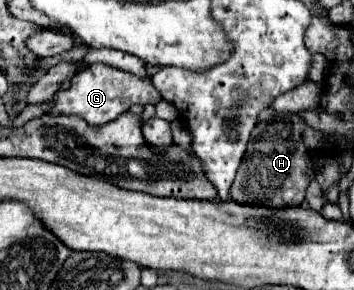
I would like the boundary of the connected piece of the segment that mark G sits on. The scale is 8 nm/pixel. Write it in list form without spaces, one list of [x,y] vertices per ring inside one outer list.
[[[91,64],[87,66],[83,72],[77,72],[71,80],[71,88],[69,90],[59,90],[57,92],[57,102],[51,108],[51,112],[47,112],[49,116],[59,116],[59,114],[75,114],[85,118],[89,124],[107,124],[111,120],[115,120],[117,116],[121,116],[123,112],[127,112],[133,104],[157,104],[161,100],[159,92],[155,90],[155,86],[151,84],[151,78],[137,78],[135,74],[123,72],[119,68],[107,66],[107,64]]]

